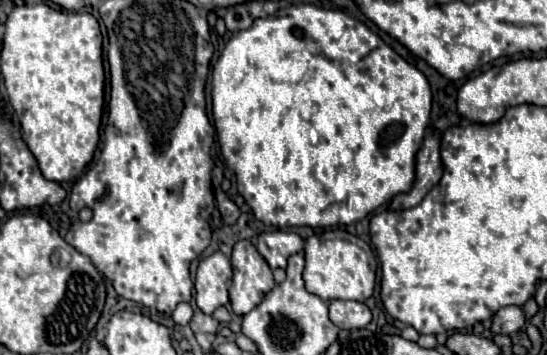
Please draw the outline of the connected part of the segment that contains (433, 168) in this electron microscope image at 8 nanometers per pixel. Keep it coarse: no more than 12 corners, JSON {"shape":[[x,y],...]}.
{"shape":[[440,132],[426,136],[416,158],[416,182],[390,210],[418,206],[442,178]]}

